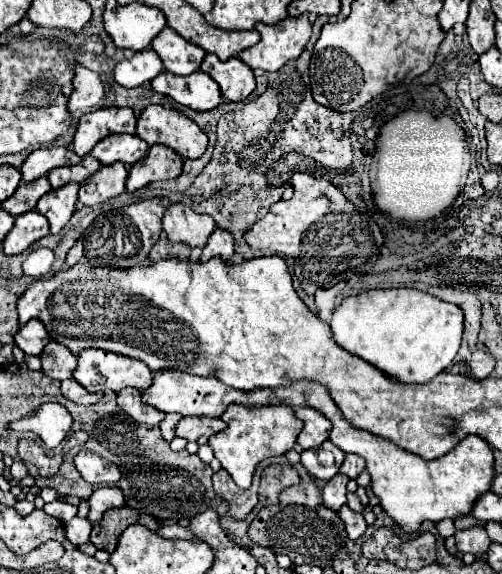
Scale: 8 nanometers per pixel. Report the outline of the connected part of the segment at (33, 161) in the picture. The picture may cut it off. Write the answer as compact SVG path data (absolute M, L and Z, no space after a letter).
M42 147L42 149L36 149L28 155L28 159L22 163L20 167L20 173L22 173L22 179L28 183L28 181L34 181L38 177L44 177L50 169L54 167L62 167L66 165L68 159L66 159L66 147Z

